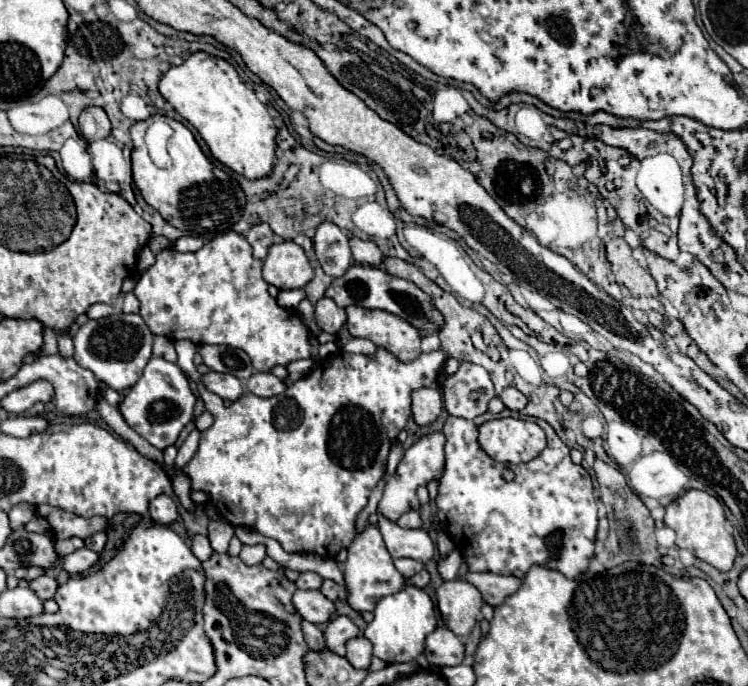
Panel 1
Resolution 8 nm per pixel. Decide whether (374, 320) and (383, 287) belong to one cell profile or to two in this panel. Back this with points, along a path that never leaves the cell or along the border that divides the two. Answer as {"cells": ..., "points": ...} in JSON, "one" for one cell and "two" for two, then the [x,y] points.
{"cells":"two","points":[[345,308],[360,306],[365,310],[387,311],[389,314],[405,319],[412,327],[420,331],[423,336]]}

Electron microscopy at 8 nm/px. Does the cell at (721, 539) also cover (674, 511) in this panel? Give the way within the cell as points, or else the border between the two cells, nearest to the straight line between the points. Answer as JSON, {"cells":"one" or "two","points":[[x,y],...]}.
{"cells":"one","points":[[696,532]]}

